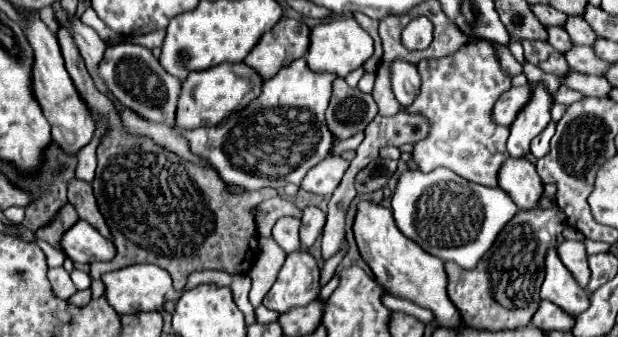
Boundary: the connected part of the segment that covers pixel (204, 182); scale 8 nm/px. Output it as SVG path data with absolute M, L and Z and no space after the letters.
M64 25L58 29L58 43L66 61L66 69L76 83L76 89L88 103L94 119L98 115L106 115L110 121L110 131L104 135L100 147L98 147L98 169L96 169L96 179L92 183L94 195L98 201L98 207L114 235L114 245L116 245L116 257L108 263L92 263L90 265L90 275L100 279L108 271L116 271L128 265L136 263L154 263L162 269L166 269L174 281L174 289L182 289L186 285L186 277L192 271L202 271L202 269L218 269L226 271L230 275L240 275L248 273L256 253L258 253L258 237L256 237L256 223L252 219L250 209L257 204L278 195L274 188L264 188L260 190L245 190L240 197L224 193L224 181L218 177L214 169L204 169L196 167L196 163L188 163L186 159L178 157L176 153L154 145L150 139L138 137L138 135L128 135L120 127L120 119L116 119L116 109L100 91L96 91L86 67L84 59L78 51L78 45L74 37L68 33L70 29Z

